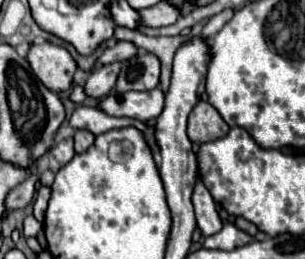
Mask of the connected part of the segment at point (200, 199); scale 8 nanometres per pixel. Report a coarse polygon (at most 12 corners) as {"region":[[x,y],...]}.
{"region":[[200,180],[192,202],[204,236],[218,234],[224,224],[210,190]]}

